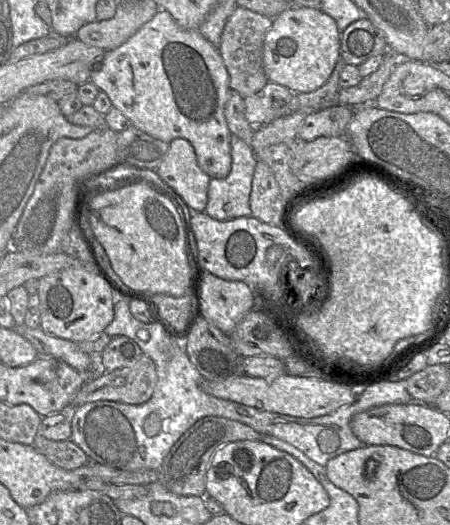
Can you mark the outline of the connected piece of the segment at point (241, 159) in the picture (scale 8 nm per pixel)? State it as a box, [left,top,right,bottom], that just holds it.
[204,136,257,221]

